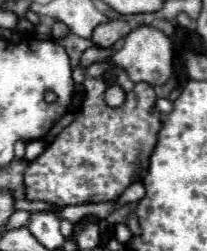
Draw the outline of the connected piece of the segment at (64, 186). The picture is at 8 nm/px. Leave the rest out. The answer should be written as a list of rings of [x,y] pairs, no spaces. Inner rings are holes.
[[[98,62],[90,65],[84,73],[84,99],[80,111],[74,115],[74,121],[64,127],[56,139],[46,147],[46,151],[28,163],[24,173],[24,195],[28,201],[46,201],[46,203],[100,203],[114,201],[118,195],[134,181],[142,181],[150,165],[150,155],[158,141],[158,131],[162,127],[162,115],[154,107],[156,93],[148,83],[136,83],[136,87],[126,95],[126,101],[120,107],[110,107],[104,101],[106,83],[104,73],[115,65]]]

